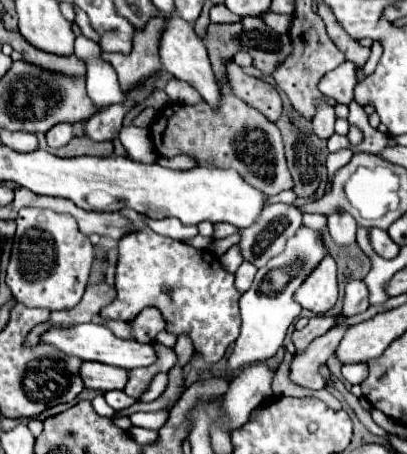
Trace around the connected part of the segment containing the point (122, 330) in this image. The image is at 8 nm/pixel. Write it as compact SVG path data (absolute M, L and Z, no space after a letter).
M97 318L101 324L107 324L111 330L113 330L113 334L115 336L119 336L119 338L129 338L129 334L131 334L131 330L133 330L133 326L131 326L131 322L103 322L103 318Z

